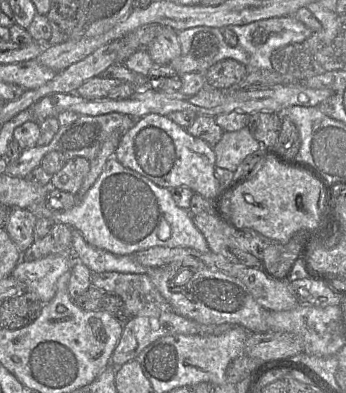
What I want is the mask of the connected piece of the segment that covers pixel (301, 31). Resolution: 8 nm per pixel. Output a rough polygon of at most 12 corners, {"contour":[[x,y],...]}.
{"contour":[[293,16],[229,25],[238,45],[228,45],[221,28],[215,57],[198,72],[232,58],[249,69],[273,69],[270,57],[312,34]]}

